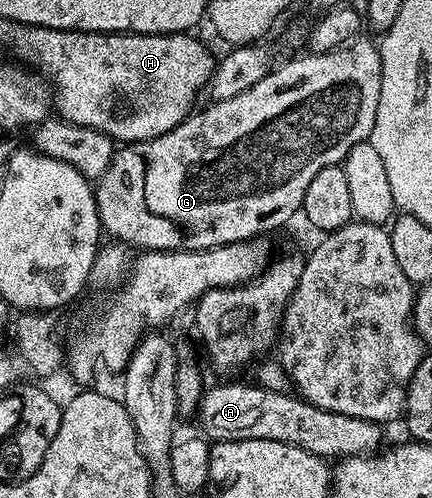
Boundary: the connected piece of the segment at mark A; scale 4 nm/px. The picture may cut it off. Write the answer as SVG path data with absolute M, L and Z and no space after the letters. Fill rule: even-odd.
M257 382L207 387L198 404L197 418L202 423L201 431L214 442L275 440L295 444L323 458L345 458L373 453L377 449L374 447L381 442L384 431L383 425L375 424L373 420L329 412L290 392L268 390Z

